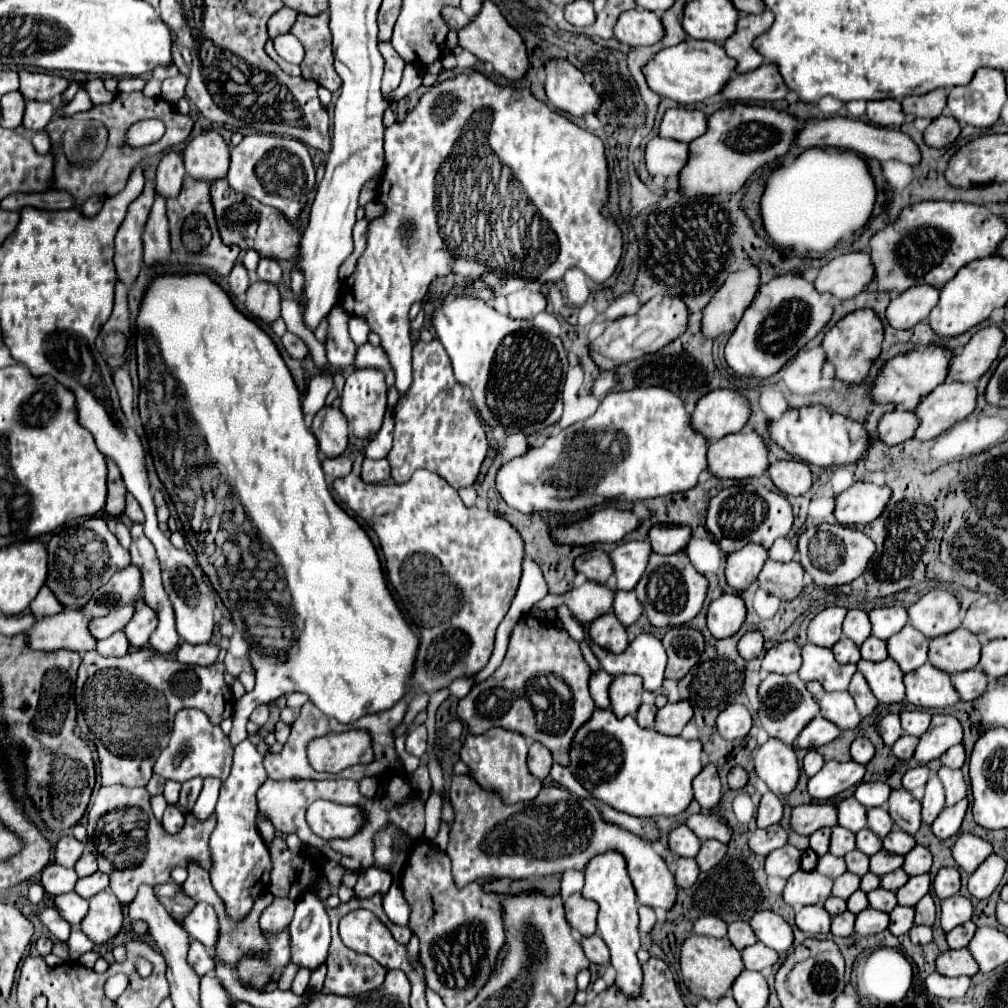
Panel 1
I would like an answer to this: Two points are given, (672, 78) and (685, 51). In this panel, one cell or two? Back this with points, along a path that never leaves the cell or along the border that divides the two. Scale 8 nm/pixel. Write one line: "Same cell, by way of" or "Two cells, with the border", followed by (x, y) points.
Same cell, by way of (678, 62)

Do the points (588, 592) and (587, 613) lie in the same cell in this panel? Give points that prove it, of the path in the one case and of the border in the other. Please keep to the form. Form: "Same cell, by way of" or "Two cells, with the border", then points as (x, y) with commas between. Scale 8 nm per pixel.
Same cell, by way of (584, 608)

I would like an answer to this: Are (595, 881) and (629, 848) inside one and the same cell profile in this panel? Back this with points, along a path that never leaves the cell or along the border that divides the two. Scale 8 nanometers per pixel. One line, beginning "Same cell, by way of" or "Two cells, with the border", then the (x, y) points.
Two cells, with the border (583, 872), (586, 866), (589, 866), (590, 860), (594, 859), (594, 856), (614, 851), (622, 855), (623, 859), (626, 859), (627, 871), (633, 884)

